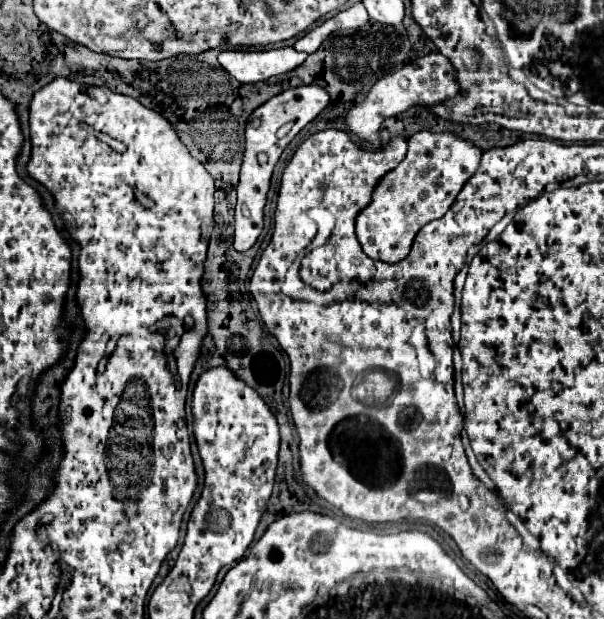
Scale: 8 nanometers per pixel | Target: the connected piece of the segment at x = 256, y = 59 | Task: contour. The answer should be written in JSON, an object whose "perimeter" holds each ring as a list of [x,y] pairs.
{"perimeter":[[[280,47],[280,49],[270,49],[270,51],[220,51],[218,63],[240,83],[256,83],[270,79],[274,75],[282,75],[286,71],[296,69],[298,65],[304,63],[308,55],[298,53],[294,47]]]}

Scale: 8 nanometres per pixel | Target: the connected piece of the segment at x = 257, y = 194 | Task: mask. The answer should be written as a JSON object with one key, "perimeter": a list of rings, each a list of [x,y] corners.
{"perimeter":[[[306,85],[274,95],[270,101],[266,101],[252,113],[252,117],[260,117],[262,123],[260,127],[246,127],[246,149],[244,149],[244,163],[240,171],[240,183],[237,186],[236,217],[234,217],[236,251],[248,251],[256,243],[258,235],[262,233],[262,217],[264,217],[262,211],[270,189],[270,177],[282,151],[298,135],[298,131],[304,129],[328,105],[328,101],[330,95],[326,89],[318,85]]]}

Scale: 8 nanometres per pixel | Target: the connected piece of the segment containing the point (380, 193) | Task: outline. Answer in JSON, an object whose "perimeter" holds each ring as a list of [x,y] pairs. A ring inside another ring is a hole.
{"perimeter":[[[418,131],[408,139],[404,161],[386,173],[374,187],[372,201],[356,215],[356,239],[370,259],[388,263],[402,261],[412,245],[414,235],[432,219],[440,219],[480,163],[480,147],[452,131]]]}

